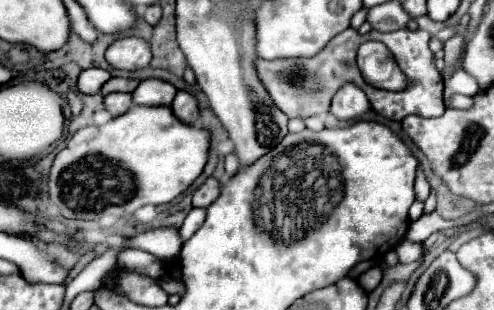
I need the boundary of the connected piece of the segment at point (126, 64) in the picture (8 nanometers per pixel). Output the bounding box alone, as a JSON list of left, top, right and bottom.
[106,36,150,72]

